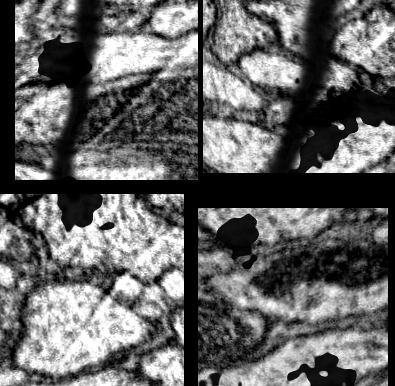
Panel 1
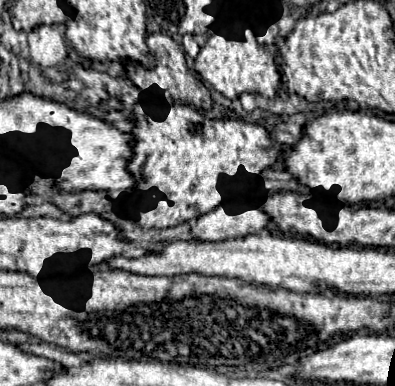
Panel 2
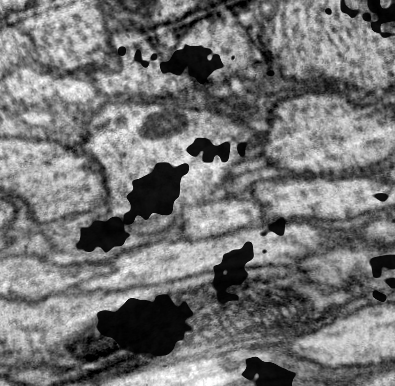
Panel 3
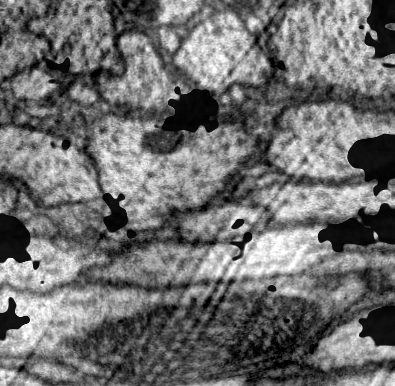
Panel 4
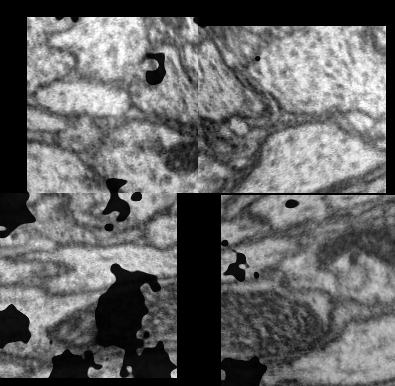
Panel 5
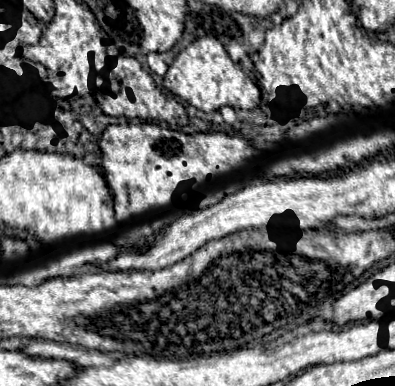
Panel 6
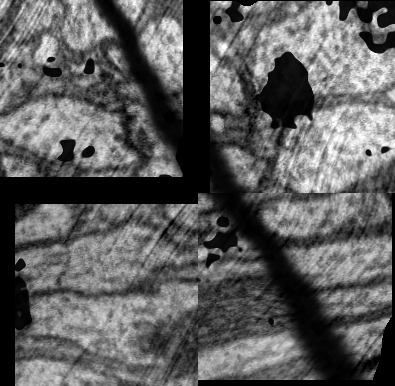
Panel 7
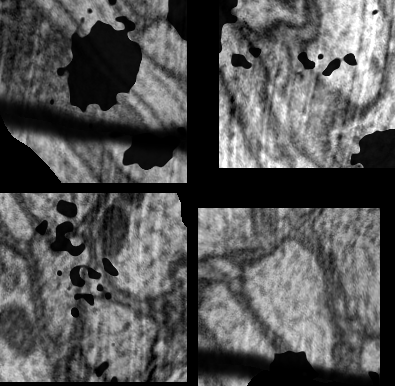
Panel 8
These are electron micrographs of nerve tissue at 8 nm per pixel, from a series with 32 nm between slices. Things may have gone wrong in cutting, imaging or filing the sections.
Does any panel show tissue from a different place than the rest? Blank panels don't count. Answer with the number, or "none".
none

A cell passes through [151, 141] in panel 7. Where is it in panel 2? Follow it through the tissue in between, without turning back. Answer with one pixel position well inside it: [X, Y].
[187, 165]

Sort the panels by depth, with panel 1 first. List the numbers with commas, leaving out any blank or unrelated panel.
1, 5, 8, 3, 4, 6, 2, 7

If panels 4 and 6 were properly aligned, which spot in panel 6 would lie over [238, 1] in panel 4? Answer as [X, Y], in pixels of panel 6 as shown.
[218, 28]

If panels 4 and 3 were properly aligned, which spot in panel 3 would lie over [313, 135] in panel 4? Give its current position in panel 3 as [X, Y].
[314, 127]

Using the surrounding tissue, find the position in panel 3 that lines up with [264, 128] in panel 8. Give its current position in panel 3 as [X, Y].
[60, 276]

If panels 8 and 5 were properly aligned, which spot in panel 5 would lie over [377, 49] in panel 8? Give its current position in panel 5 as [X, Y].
[87, 173]

